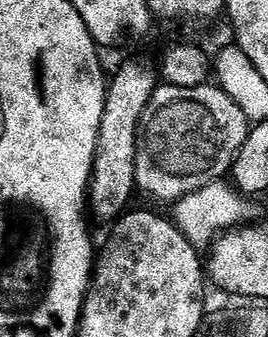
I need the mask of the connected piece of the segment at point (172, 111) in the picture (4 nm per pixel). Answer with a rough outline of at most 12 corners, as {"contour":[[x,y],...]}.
{"contour":[[163,83],[136,185],[177,202],[231,171],[252,127],[225,87]]}

